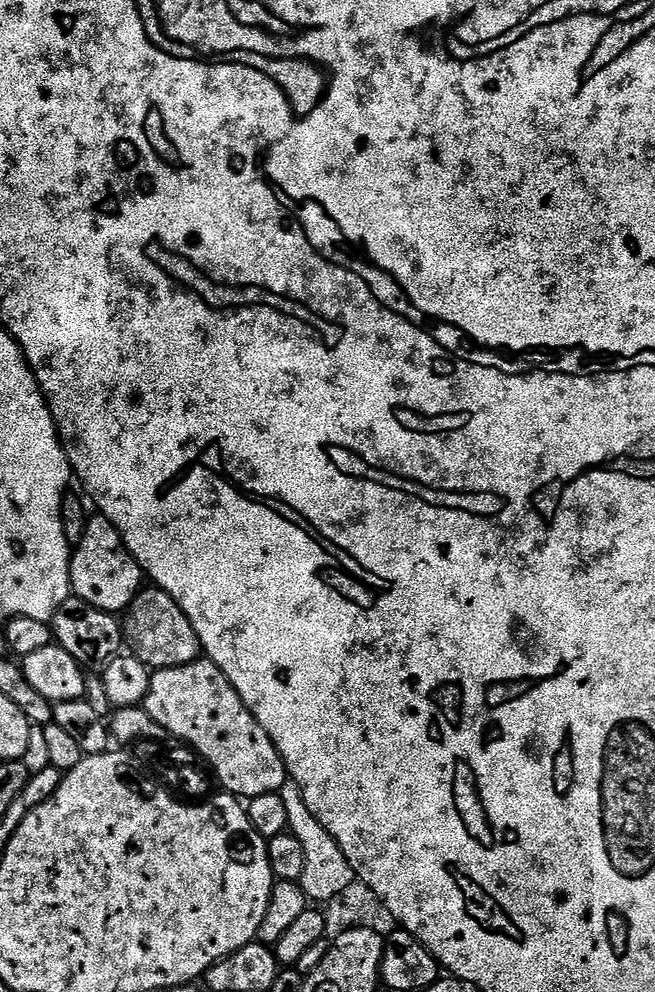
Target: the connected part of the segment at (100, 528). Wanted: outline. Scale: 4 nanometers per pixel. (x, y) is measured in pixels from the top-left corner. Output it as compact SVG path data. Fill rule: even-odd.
M99 514L89 519L86 534L82 534L80 541L71 549L68 569L74 595L90 602L90 606L98 606L98 610L113 614L127 610L142 588L142 573L138 562L130 554L116 527Z

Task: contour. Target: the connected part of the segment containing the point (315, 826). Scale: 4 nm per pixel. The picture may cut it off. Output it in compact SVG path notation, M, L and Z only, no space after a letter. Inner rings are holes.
M288 779L280 787L279 794L282 802L286 802L288 831L294 838L298 838L298 842L302 842L302 850L306 853L306 870L302 870L302 878L299 880L302 890L312 902L327 902L337 898L342 890L357 881L356 871L352 869L350 862L346 862L346 854L342 854L338 842L330 838L326 826L322 826L322 822L318 822L318 818L310 814L310 806L306 806L306 798L302 798L298 782Z

